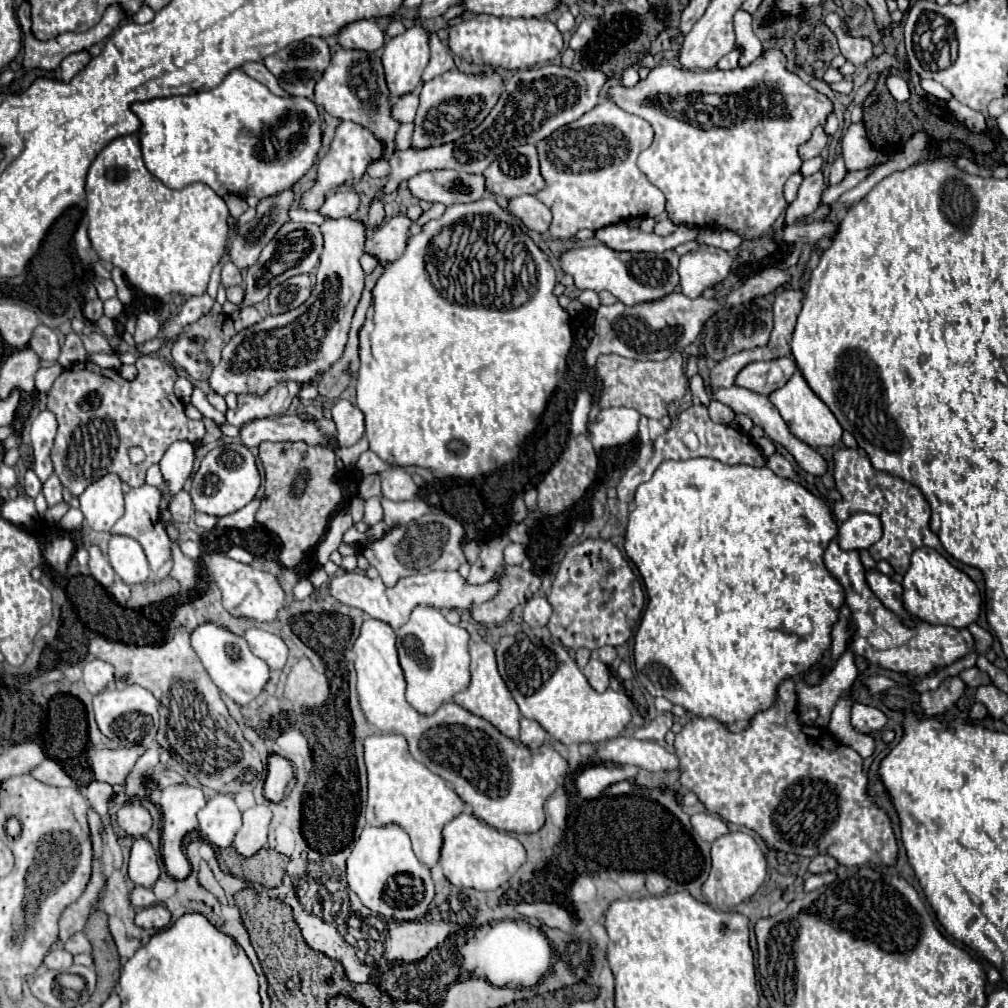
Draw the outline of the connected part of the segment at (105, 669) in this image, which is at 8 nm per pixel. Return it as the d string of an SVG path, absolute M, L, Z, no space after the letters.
M90 660L90 662L86 662L82 682L86 684L86 688L92 694L98 694L104 688L108 688L112 680L114 680L114 668L108 662L104 662L104 660Z

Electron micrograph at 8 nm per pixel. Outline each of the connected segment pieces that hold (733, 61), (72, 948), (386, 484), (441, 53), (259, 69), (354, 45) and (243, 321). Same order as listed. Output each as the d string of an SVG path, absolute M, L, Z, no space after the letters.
M736 46L730 54L726 54L726 56L722 56L722 58L720 58L718 68L734 68L734 66L738 64L740 56L742 56L742 48L740 48L740 46Z
M82 932L74 934L74 936L64 944L64 948L66 948L68 952L72 952L72 954L90 954L90 952L92 952L92 946L90 946L88 938L86 938Z
M394 468L382 472L382 496L388 500L414 500L418 496L418 486L412 482L410 474L406 474L402 468Z
M434 32L430 36L430 48L432 48L432 52L430 52L430 64L426 66L426 70L422 74L424 82L428 82L434 76L444 74L444 72L448 72L448 70L454 68L454 60L452 60L450 50L442 44L442 40Z
M246 62L246 64L242 66L242 70L244 70L248 76L252 76L254 80L262 82L272 94L282 96L282 98L290 98L290 94L288 94L284 88L280 88L278 80L268 72L268 68L266 68L262 62Z
M360 20L346 26L346 30L338 34L338 42L344 48L376 52L384 46L384 32L378 28L376 20Z
M246 306L240 310L240 316L234 322L234 326L236 326L236 330L242 330L242 328L248 328L248 326L260 322L260 320L262 320L262 316L258 314L258 310L254 306Z

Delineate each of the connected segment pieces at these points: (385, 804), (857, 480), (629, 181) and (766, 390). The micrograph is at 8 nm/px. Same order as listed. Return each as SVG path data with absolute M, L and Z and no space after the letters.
M390 732L368 736L364 740L364 762L368 768L367 824L402 826L412 840L412 848L418 860L432 868L438 862L442 846L442 826L464 810L464 802L444 778L412 758L408 752L408 742L402 734Z
M840 448L836 452L834 480L836 480L836 490L842 494L842 502L836 502L834 506L836 522L844 522L848 516L856 512L876 514L882 520L884 536L880 542L876 542L876 546L870 548L870 554L874 560L890 562L894 572L904 576L910 566L910 556L916 548L920 548L920 542L934 550L936 550L936 544L940 544L938 536L930 530L932 510L924 494L914 484L898 476L874 470L868 454L862 448Z
M602 100L596 108L592 108L572 124L558 128L554 134L550 134L550 138L538 142L536 148L540 156L540 170L546 178L546 188L538 192L538 200L544 202L554 216L550 224L550 234L560 240L570 240L582 228L598 230L602 226L618 224L636 216L656 218L664 214L666 198L662 190L658 190L638 168L638 154L652 144L652 138L654 132L646 120L620 110L608 100Z
M786 356L768 362L750 362L738 372L734 384L760 396L770 396L774 390L782 388L794 372L796 364Z

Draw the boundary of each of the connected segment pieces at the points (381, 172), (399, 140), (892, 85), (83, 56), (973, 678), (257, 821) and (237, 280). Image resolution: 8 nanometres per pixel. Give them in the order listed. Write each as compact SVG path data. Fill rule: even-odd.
M376 160L376 162L372 162L372 164L368 166L366 174L368 174L368 176L374 176L374 178L382 178L382 176L388 176L388 174L390 174L390 166L388 166L388 162Z
M414 122L400 126L396 134L396 150L406 150L412 146L412 132L414 132Z
M889 73L886 78L886 85L890 92L894 92L892 95L897 101L903 102L910 97L910 90L906 80L899 76Z
M84 50L84 52L78 52L78 54L70 54L68 58L64 58L62 66L60 66L60 78L62 82L70 82L78 72L82 72L90 62L90 54Z
M972 666L972 668L964 668L958 676L964 680L966 686L972 686L972 688L978 688L980 684L990 684L990 678L988 678L982 670L978 670L976 666Z
M252 806L242 814L244 824L236 832L234 842L232 842L232 846L238 850L238 854L252 856L268 844L266 834L268 834L270 816L272 816L272 812L266 806Z
M226 262L222 268L222 284L234 286L234 284L242 284L242 270L234 264L234 262Z

